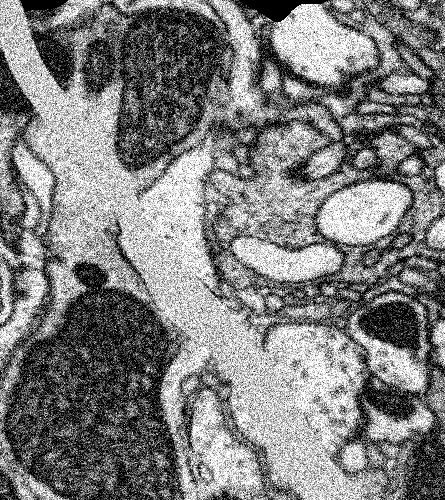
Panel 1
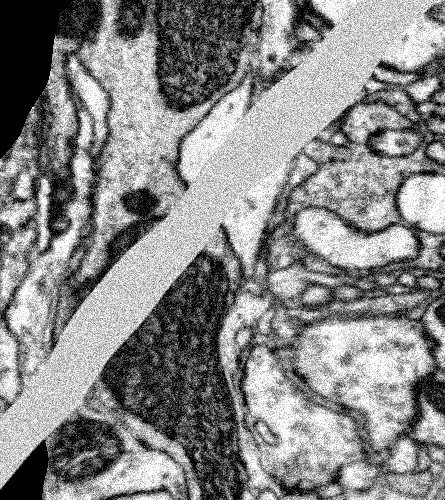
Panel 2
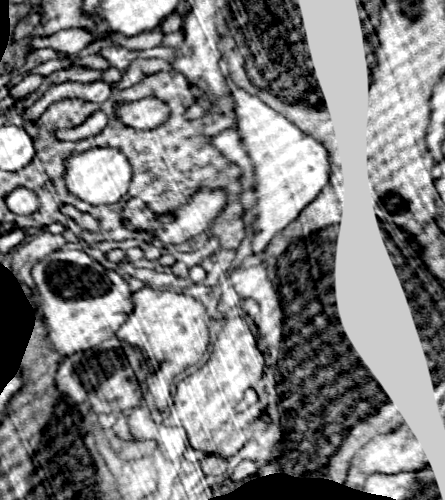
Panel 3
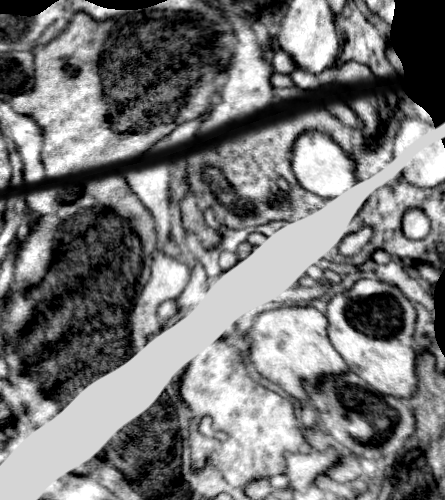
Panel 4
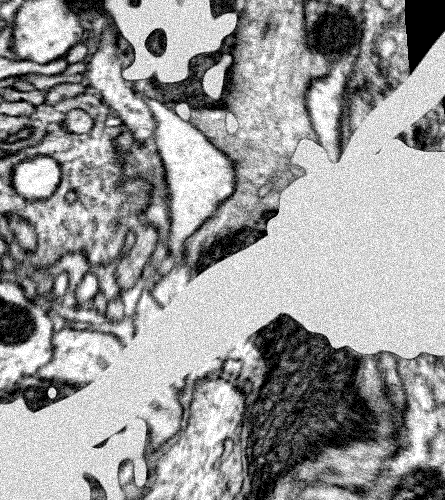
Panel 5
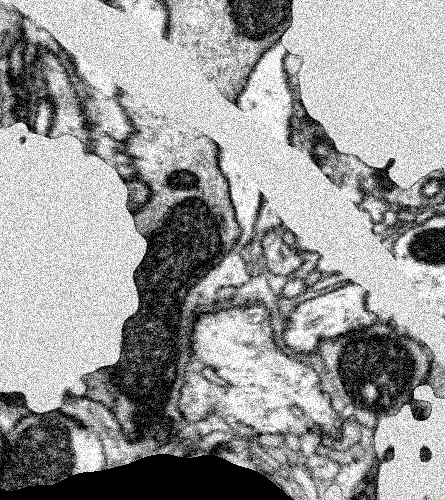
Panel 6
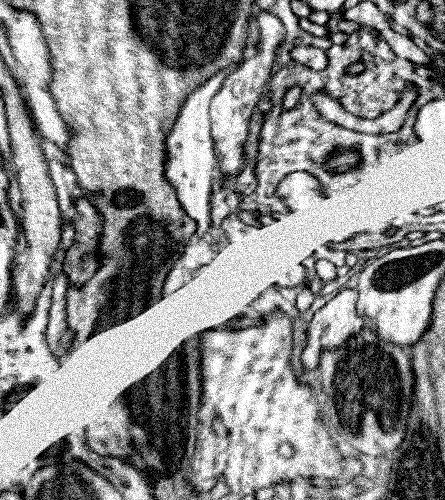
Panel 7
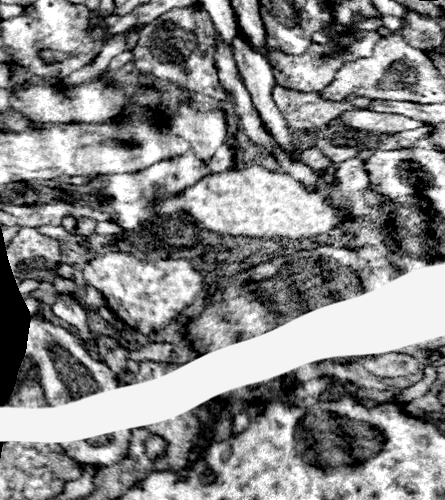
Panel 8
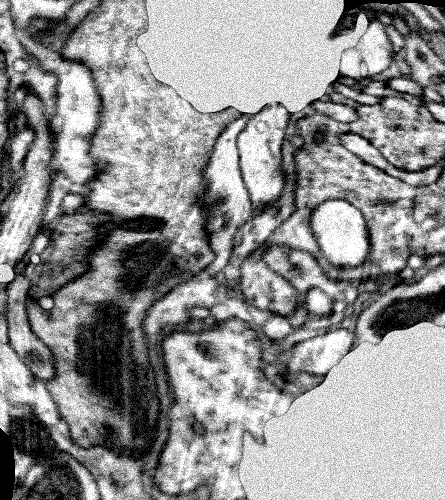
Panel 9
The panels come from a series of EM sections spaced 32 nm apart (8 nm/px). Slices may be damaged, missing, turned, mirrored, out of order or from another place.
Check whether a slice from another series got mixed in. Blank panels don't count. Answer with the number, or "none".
8

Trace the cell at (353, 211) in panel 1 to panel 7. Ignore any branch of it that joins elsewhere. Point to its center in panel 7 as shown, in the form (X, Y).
(343, 162)

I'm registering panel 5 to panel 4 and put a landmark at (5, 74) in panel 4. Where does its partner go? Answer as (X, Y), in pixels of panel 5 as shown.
(331, 30)

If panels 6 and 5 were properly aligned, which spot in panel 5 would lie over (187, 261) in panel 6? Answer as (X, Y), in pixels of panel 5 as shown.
(287, 341)

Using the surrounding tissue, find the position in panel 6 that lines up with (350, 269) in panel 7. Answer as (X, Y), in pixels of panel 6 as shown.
(387, 229)

